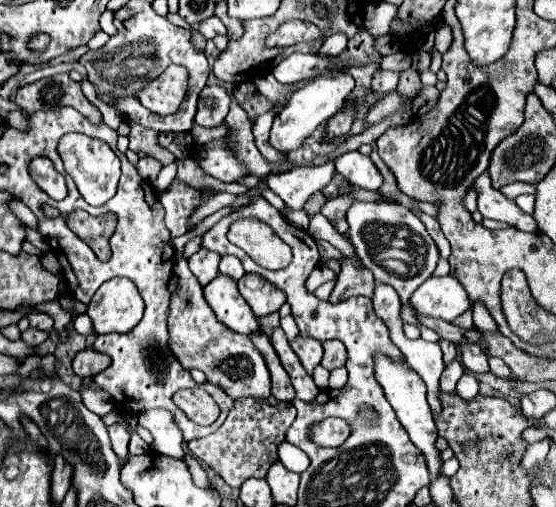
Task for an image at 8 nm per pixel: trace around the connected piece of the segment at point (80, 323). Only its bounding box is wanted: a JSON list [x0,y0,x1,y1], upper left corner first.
[73,313,95,337]

